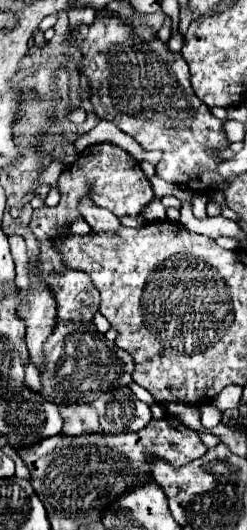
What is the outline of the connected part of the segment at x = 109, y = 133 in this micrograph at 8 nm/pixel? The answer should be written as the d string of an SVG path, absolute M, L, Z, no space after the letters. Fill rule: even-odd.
M100 121L92 131L80 135L76 141L74 141L74 147L78 153L82 153L88 145L94 145L94 143L114 143L118 145L120 149L124 149L130 157L138 159L138 161L147 160L150 163L157 165L162 158L162 151L155 150L154 152L142 151L140 145L126 133L122 133L116 125L112 125L112 121Z

